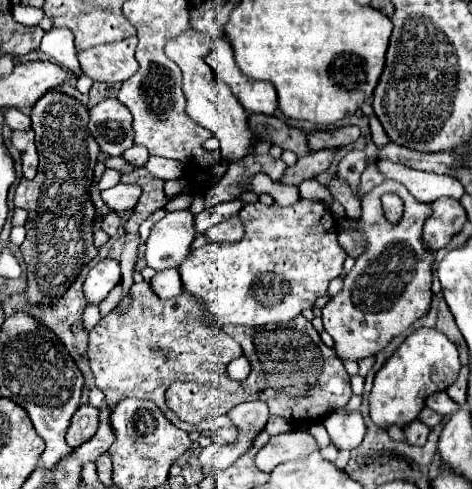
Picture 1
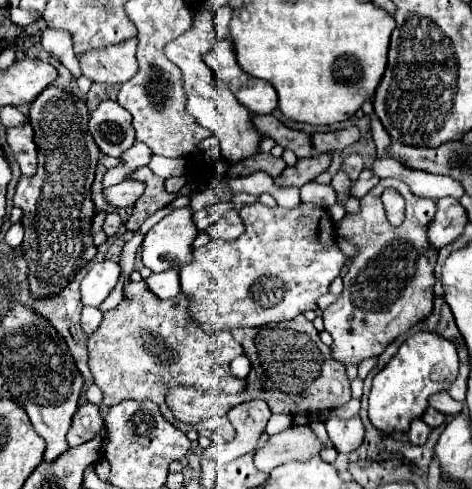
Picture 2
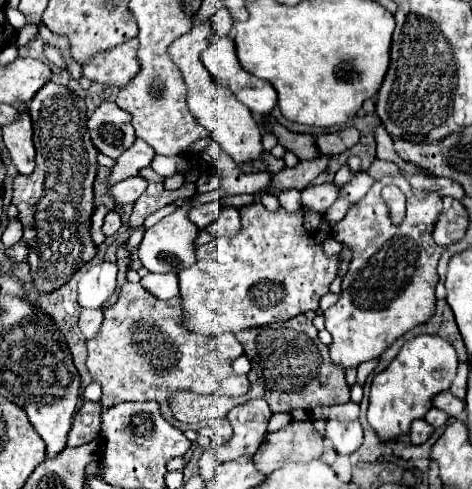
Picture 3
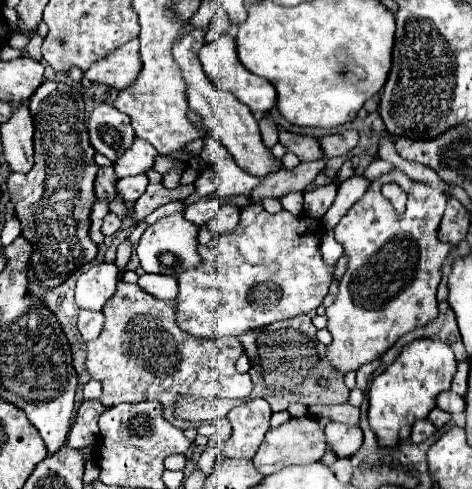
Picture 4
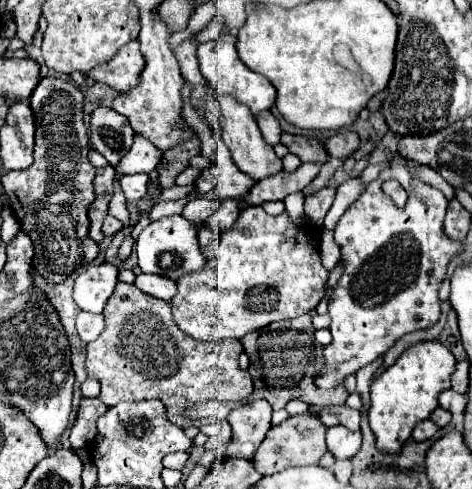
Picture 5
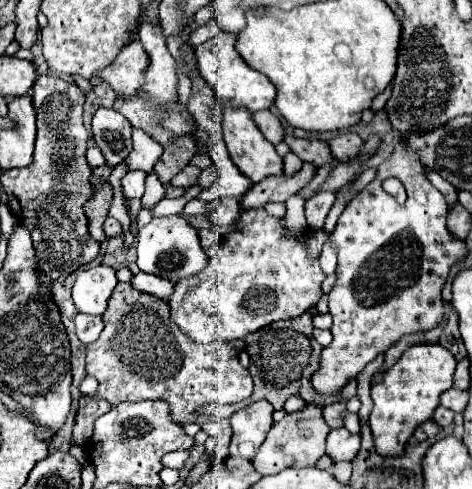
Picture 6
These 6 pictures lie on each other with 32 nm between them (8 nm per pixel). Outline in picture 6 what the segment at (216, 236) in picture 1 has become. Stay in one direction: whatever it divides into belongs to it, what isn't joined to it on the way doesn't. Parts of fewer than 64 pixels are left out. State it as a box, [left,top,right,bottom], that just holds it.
[210,198,240,228]

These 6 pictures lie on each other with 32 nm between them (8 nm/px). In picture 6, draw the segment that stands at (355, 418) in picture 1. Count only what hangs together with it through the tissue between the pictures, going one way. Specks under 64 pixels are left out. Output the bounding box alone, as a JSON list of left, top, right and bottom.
[326,426,360,462]

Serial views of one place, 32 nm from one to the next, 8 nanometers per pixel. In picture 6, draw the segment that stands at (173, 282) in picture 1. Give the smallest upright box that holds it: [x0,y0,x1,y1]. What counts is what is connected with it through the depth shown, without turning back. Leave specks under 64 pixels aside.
[132,272,174,300]

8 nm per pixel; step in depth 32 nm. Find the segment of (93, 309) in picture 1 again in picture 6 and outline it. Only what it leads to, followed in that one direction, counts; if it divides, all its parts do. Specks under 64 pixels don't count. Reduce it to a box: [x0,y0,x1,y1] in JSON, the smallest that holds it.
[76,312,104,344]

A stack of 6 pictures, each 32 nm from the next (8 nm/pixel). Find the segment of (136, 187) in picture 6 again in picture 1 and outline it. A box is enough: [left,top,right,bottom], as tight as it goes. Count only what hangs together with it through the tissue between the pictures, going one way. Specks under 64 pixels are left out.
[102,184,140,214]

